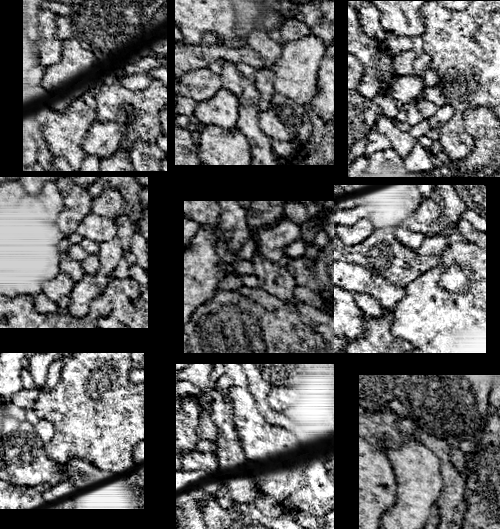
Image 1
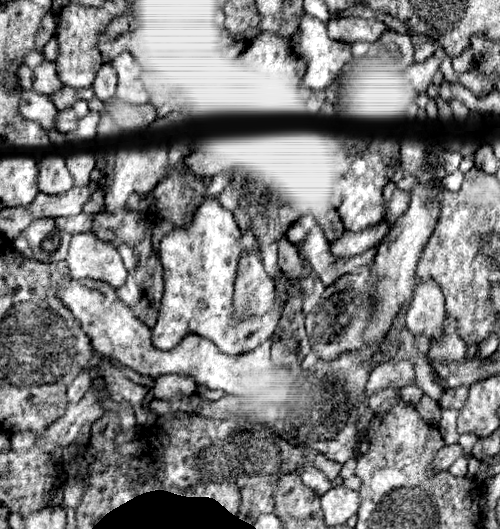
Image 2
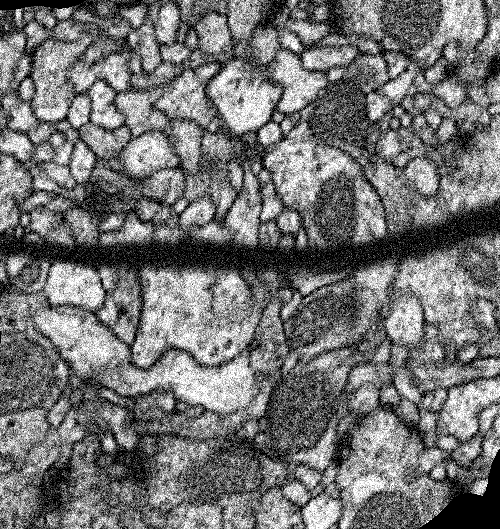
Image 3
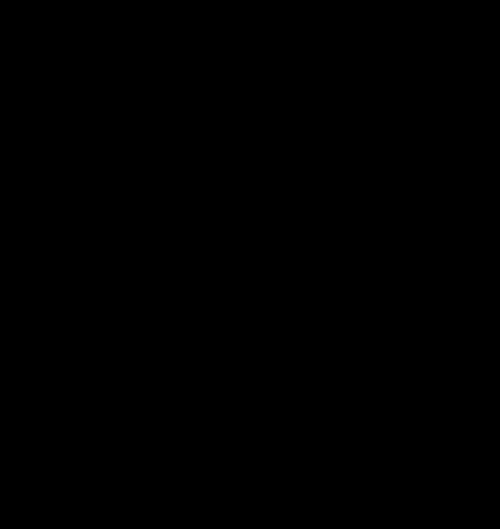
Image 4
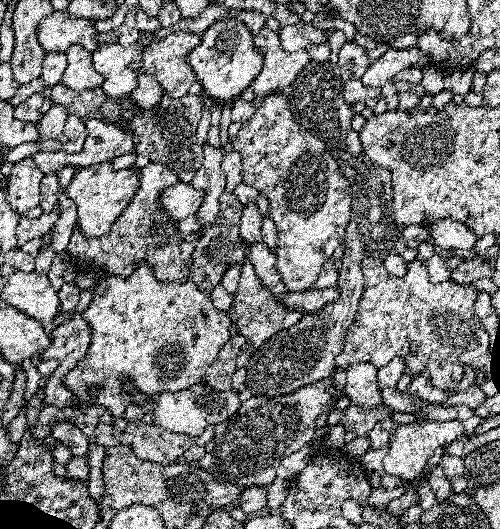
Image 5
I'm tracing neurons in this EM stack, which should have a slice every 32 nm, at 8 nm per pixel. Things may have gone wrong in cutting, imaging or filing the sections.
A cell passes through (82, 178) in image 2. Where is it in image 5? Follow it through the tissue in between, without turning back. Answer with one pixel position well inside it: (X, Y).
(23, 186)

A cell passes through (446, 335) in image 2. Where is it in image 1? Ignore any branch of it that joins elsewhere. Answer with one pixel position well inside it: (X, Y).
(208, 462)

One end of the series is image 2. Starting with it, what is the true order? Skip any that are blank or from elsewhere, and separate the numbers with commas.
2, 3, 1, 5

